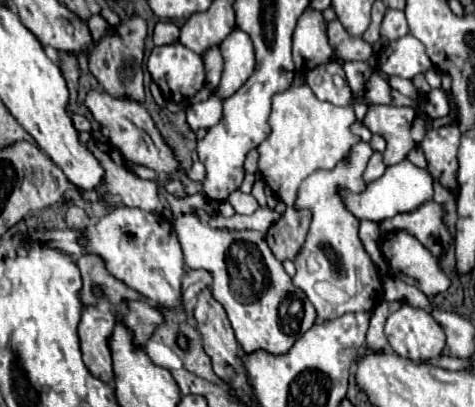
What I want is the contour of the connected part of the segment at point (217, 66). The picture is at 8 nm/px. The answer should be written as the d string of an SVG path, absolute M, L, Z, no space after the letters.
M207 51L207 55L203 55L203 63L207 71L207 87L215 89L223 73L223 57L219 51Z

